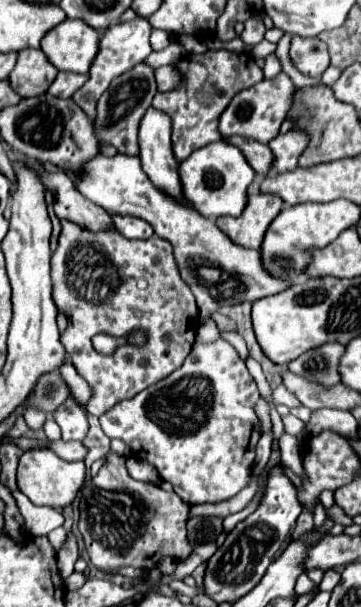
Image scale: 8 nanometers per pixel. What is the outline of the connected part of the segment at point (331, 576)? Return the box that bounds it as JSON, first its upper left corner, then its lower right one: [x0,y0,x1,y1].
[320,569,340,591]

